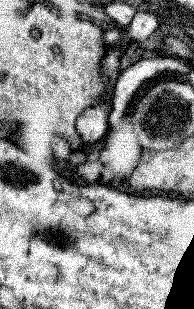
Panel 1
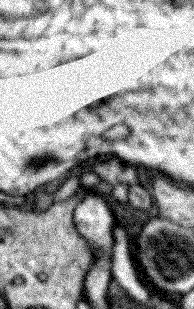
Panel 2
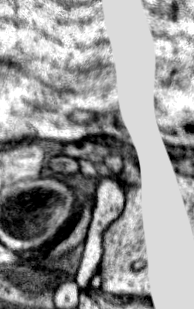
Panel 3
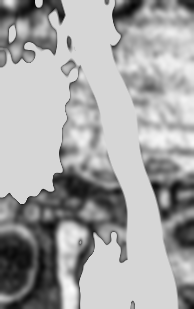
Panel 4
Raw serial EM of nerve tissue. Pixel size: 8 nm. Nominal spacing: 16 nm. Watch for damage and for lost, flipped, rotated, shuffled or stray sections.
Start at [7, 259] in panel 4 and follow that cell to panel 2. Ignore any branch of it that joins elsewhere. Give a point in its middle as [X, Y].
[172, 258]

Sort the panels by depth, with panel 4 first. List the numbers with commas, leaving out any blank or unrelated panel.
4, 3, 2, 1

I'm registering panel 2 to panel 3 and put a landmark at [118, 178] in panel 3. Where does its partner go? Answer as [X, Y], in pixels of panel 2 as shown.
[84, 192]

